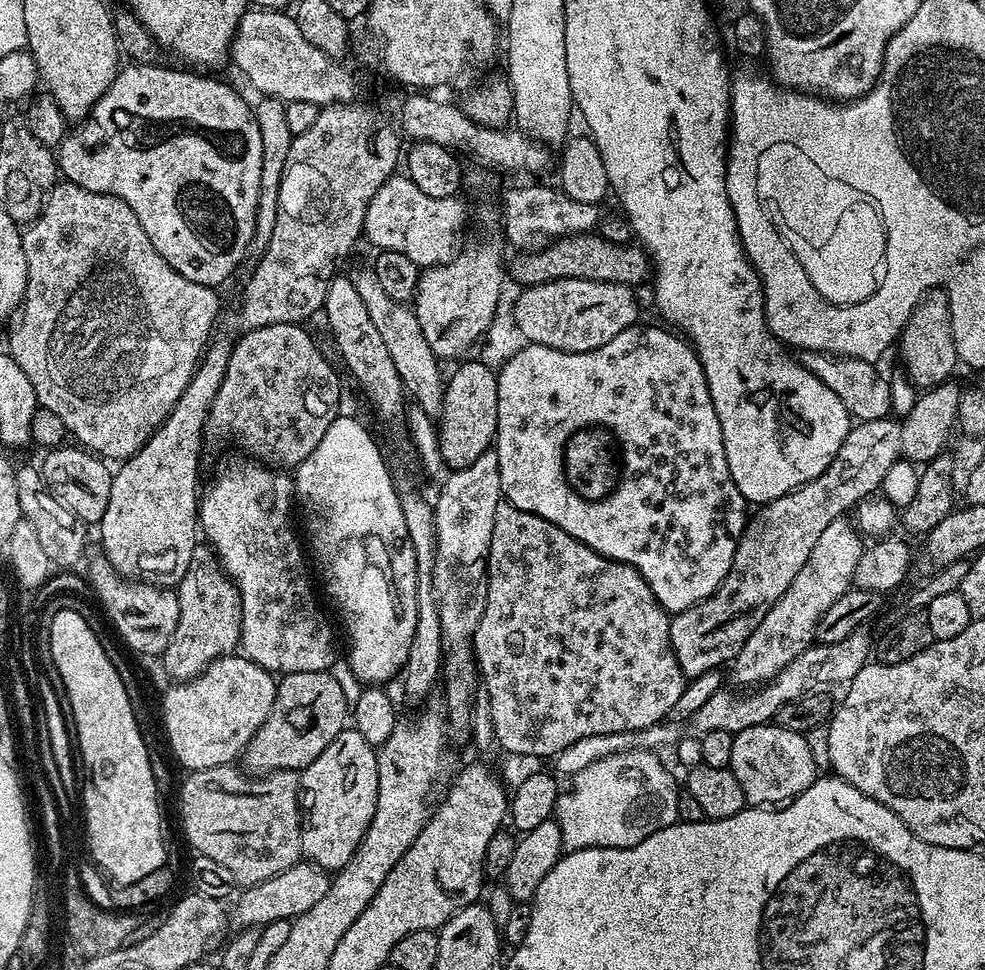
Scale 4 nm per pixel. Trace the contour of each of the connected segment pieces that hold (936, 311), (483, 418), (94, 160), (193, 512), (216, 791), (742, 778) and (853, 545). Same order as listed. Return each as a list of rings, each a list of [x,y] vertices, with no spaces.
[[[933,290],[923,296],[916,304],[906,322],[904,332],[900,335],[898,349],[904,359],[904,368],[908,376],[920,387],[920,390],[935,388],[945,383],[948,375],[958,365],[956,343],[952,333],[952,311],[948,305],[948,293],[943,290]]]
[[[480,358],[457,363],[444,386],[444,401],[438,417],[441,454],[445,465],[455,470],[470,466],[493,447],[498,426],[498,382],[496,372]]]
[[[129,63],[127,66],[121,67],[117,72],[114,82],[110,82],[110,86],[106,90],[106,94],[102,94],[102,98],[98,98],[98,102],[92,107],[92,113],[88,115],[88,119],[77,123],[75,127],[69,131],[68,135],[58,149],[58,172],[67,183],[77,184],[79,188],[85,188],[91,192],[98,194],[110,194],[114,198],[118,198],[122,202],[126,202],[126,206],[130,206],[130,210],[134,210],[134,214],[138,217],[138,222],[142,222],[142,230],[146,230],[146,238],[150,238],[150,243],[153,244],[154,250],[158,250],[158,254],[162,254],[162,258],[166,258],[166,262],[170,262],[170,266],[174,266],[174,270],[178,270],[178,274],[182,274],[182,278],[190,278],[190,282],[198,282],[209,286],[220,286],[223,280],[228,280],[232,276],[232,271],[239,266],[248,256],[248,247],[254,238],[254,218],[258,210],[258,190],[262,182],[262,134],[258,134],[258,122],[256,121],[256,113],[248,104],[231,88],[228,84],[223,84],[220,80],[211,80],[211,75],[197,74],[192,70],[184,70],[188,72],[179,72],[176,68],[160,68],[159,63],[138,64]]]
[[[219,334],[213,335],[209,339],[208,347],[204,349],[204,355],[200,357],[200,362],[197,364],[194,374],[186,386],[186,390],[182,390],[182,394],[178,398],[178,402],[174,402],[170,414],[161,422],[160,427],[152,433],[152,437],[130,459],[123,461],[113,471],[112,485],[110,486],[110,502],[106,502],[106,514],[102,514],[98,531],[100,531],[100,544],[104,547],[104,552],[102,552],[103,559],[109,560],[114,566],[114,570],[127,579],[135,580],[142,584],[159,584],[161,588],[172,588],[179,584],[182,574],[186,574],[186,566],[190,566],[190,554],[194,554],[198,543],[198,517],[200,515],[200,494],[202,491],[202,480],[200,484],[200,447],[204,444],[204,436],[206,437],[208,415],[210,414],[210,406],[214,402],[214,394],[218,394],[218,386],[222,384],[222,378],[226,376],[226,370],[230,366],[230,354],[232,353],[233,343],[233,337],[219,336]]]
[[[223,764],[192,772],[180,788],[180,820],[184,823],[185,838],[199,855],[226,866],[234,874],[237,885],[251,886],[301,863],[300,772],[249,774],[237,768]]]
[[[769,722],[750,726],[734,735],[734,754],[731,770],[738,778],[738,786],[742,786],[744,799],[752,806],[780,806],[791,802],[802,795],[811,784],[818,779],[816,772],[816,756],[808,745],[809,737],[802,732],[786,730],[778,722]]]
[[[841,518],[826,526],[822,538],[818,538],[814,550],[810,550],[806,566],[798,570],[798,578],[790,582],[786,594],[782,594],[782,598],[766,614],[766,618],[758,622],[758,630],[754,630],[754,634],[736,655],[731,668],[733,667],[732,672],[738,683],[763,686],[773,680],[783,668],[790,666],[790,662],[794,662],[798,654],[812,647],[816,640],[816,627],[822,616],[853,587],[858,562],[865,547],[861,533],[851,519]]]

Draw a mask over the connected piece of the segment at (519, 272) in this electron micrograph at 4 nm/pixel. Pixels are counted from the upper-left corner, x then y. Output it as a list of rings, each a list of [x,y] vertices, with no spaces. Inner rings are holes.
[[[595,231],[578,232],[574,236],[562,236],[543,248],[525,251],[510,264],[510,276],[521,286],[545,284],[562,278],[582,278],[596,282],[614,282],[637,286],[650,276],[650,261],[643,247],[635,243],[615,244],[602,238]]]

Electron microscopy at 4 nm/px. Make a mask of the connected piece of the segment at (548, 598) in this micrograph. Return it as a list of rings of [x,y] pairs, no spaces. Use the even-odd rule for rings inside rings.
[[[501,502],[498,510],[494,510],[494,534],[490,538],[488,551],[486,610],[482,610],[482,622],[478,622],[478,630],[472,634],[472,647],[482,673],[482,688],[489,692],[495,743],[516,756],[555,758],[562,750],[566,750],[566,746],[574,746],[574,742],[582,738],[637,732],[639,728],[649,728],[661,723],[667,717],[670,706],[674,706],[674,702],[682,698],[686,687],[686,677],[670,642],[671,625],[669,613],[665,612],[658,598],[654,598],[654,590],[650,590],[646,578],[642,578],[642,574],[634,570],[634,566],[611,560],[590,550],[590,546],[566,534],[566,530],[554,526],[554,522],[538,518],[538,514],[530,514],[526,510],[518,510],[518,506]]]

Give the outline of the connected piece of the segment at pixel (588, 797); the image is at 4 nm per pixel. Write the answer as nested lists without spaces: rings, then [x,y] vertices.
[[[637,750],[635,752],[621,752],[619,756],[604,756],[598,762],[594,762],[590,766],[586,766],[586,770],[578,770],[576,776],[571,777],[570,784],[572,789],[561,791],[558,802],[556,803],[556,811],[554,819],[560,828],[562,834],[562,842],[565,849],[575,850],[578,848],[629,848],[638,842],[642,842],[646,838],[650,838],[650,834],[654,834],[658,830],[662,830],[666,826],[677,823],[678,820],[678,798],[680,792],[676,788],[676,780],[668,773],[668,768],[659,760],[657,753],[652,750]]]

